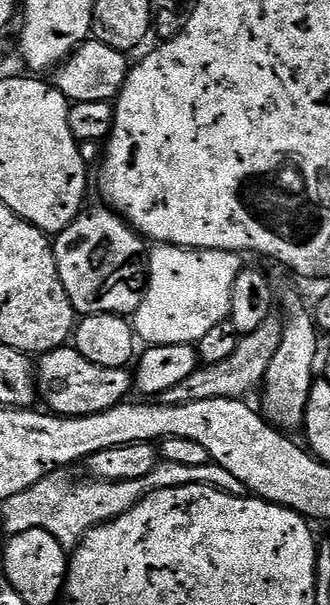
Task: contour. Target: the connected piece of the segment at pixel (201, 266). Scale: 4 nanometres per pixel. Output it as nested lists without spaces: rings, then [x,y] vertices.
[[[167,245],[153,246],[148,257],[148,287],[144,290],[142,305],[138,305],[138,309],[134,313],[135,334],[139,336],[145,344],[154,347],[158,345],[182,345],[183,343],[199,344],[200,339],[206,337],[206,333],[210,333],[210,329],[214,329],[214,325],[223,323],[228,319],[230,293],[234,289],[234,281],[238,277],[238,273],[242,270],[242,262],[240,263],[240,259],[241,256],[234,251],[197,251],[186,247],[169,247]]]

